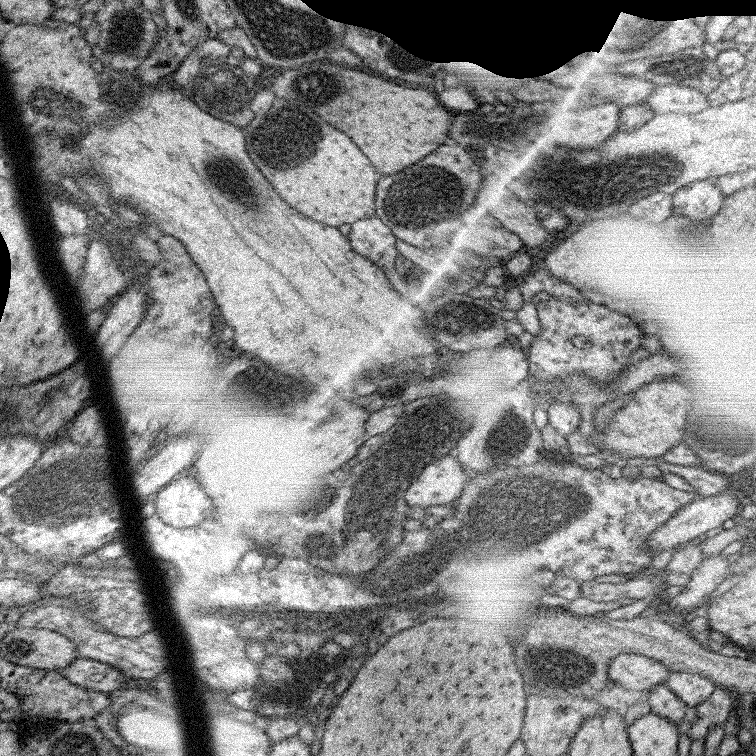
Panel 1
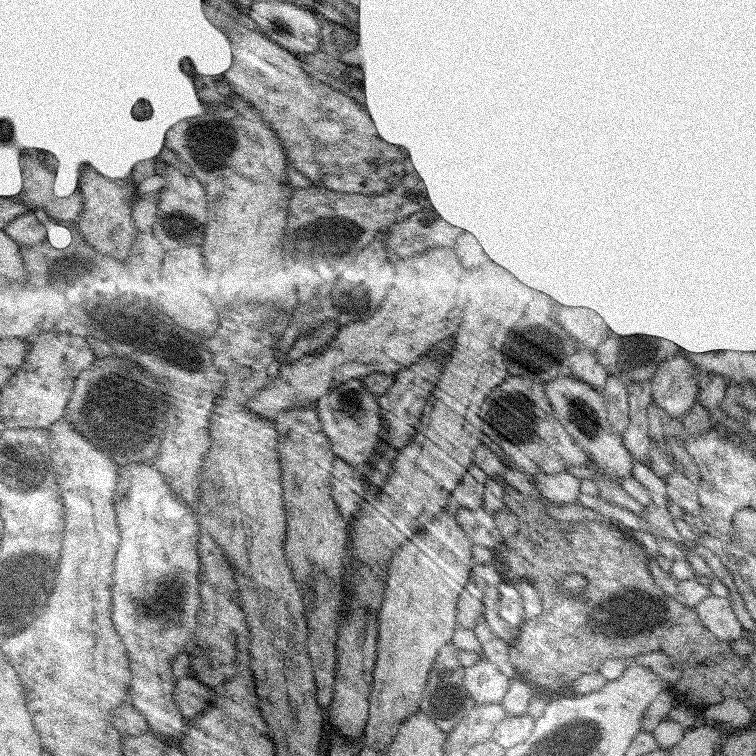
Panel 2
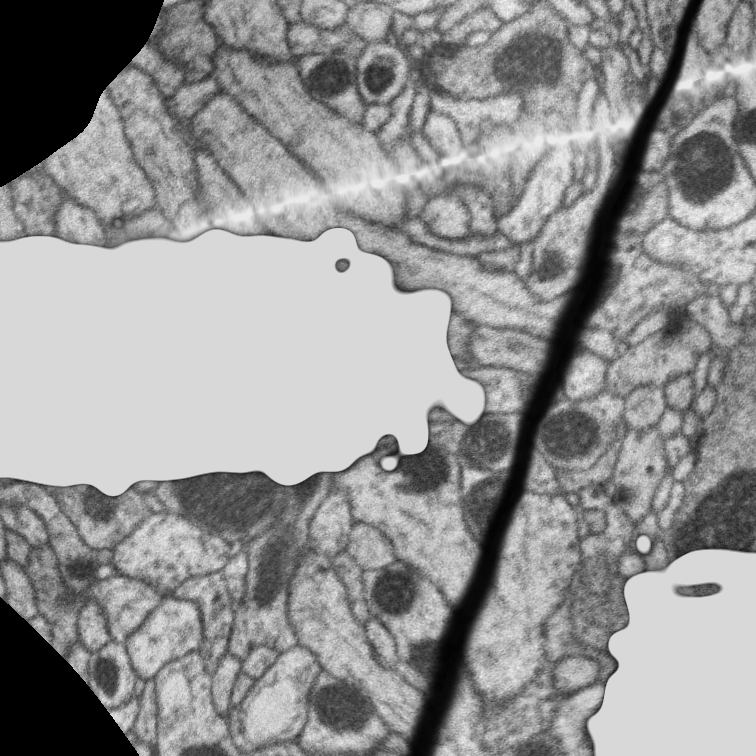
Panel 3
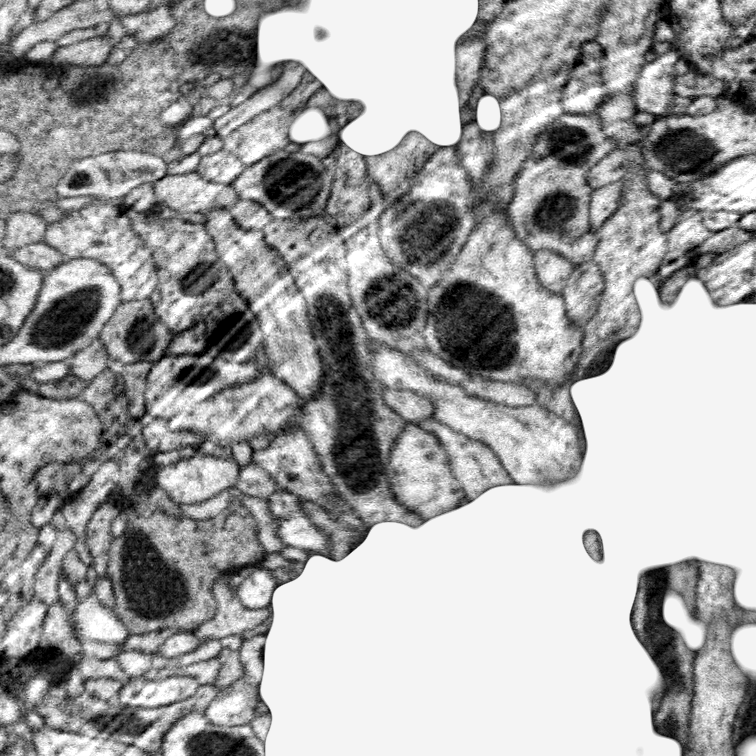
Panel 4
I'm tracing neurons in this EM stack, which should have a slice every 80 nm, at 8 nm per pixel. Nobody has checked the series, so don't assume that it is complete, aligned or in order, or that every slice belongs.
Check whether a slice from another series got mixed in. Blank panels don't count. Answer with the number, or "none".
1

